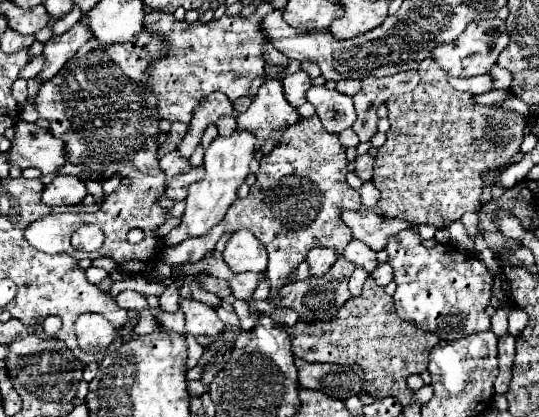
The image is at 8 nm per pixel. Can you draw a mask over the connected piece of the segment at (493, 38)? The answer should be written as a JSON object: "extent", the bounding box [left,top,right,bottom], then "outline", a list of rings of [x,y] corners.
{"extent":[432,18,508,78],"outline":[[[500,18],[480,20],[480,22],[472,22],[454,42],[434,48],[432,56],[442,66],[444,72],[458,76],[458,78],[470,78],[470,76],[488,74],[490,68],[496,64],[500,52],[506,48],[506,44],[508,44],[508,34],[506,34],[504,20]]]}

